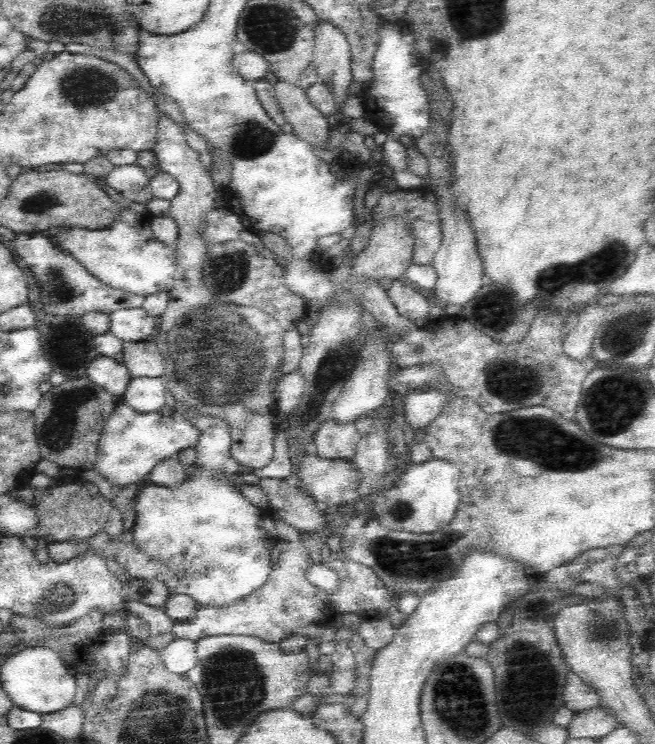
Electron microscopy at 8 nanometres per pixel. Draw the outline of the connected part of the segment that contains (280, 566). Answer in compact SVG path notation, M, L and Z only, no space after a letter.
M276 522L276 524L278 539L286 541L286 548L280 551L278 562L271 565L268 581L247 597L234 601L232 606L220 608L197 605L192 618L175 621L172 625L176 639L196 642L206 636L244 634L278 644L287 636L299 632L299 628L316 624L324 618L322 610L326 606L326 596L308 582L306 573L314 561L303 545L302 536L294 527L288 527L282 522Z

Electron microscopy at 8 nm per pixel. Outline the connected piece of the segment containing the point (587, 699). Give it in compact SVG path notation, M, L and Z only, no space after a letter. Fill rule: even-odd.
M569 672L563 688L563 699L568 711L584 711L600 704L598 693L576 674Z

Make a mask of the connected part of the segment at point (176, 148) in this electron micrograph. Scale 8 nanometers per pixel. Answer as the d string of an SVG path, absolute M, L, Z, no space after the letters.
M160 114L157 141L152 148L158 170L170 174L179 184L178 194L169 200L168 214L179 226L176 272L172 290L168 292L166 310L157 321L158 334L154 335L158 350L165 359L161 379L165 390L178 402L228 423L233 460L249 469L262 469L272 461L276 426L281 420L275 391L268 384L279 375L285 330L264 310L220 302L204 285L202 258L210 245L204 241L200 226L204 216L214 208L218 191L212 175L200 161L199 152L188 146L184 126L185 122L176 122L167 114Z

